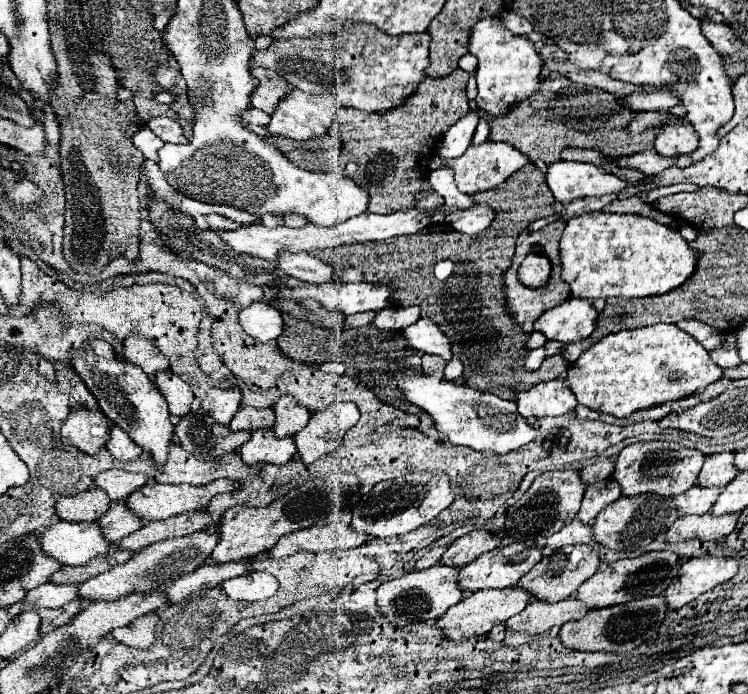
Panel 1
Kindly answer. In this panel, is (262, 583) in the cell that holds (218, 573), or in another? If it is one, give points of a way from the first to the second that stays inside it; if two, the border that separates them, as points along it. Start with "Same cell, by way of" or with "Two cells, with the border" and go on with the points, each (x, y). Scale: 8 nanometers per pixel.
Two cells, with the border (221, 585), (224, 582), (230, 580), (230, 578), (241, 576), (242, 574), (249, 572), (250, 570)

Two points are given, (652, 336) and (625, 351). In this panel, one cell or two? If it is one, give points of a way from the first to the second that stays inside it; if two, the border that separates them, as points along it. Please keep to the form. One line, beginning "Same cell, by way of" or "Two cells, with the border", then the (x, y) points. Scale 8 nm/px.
Same cell, by way of (639, 338)

